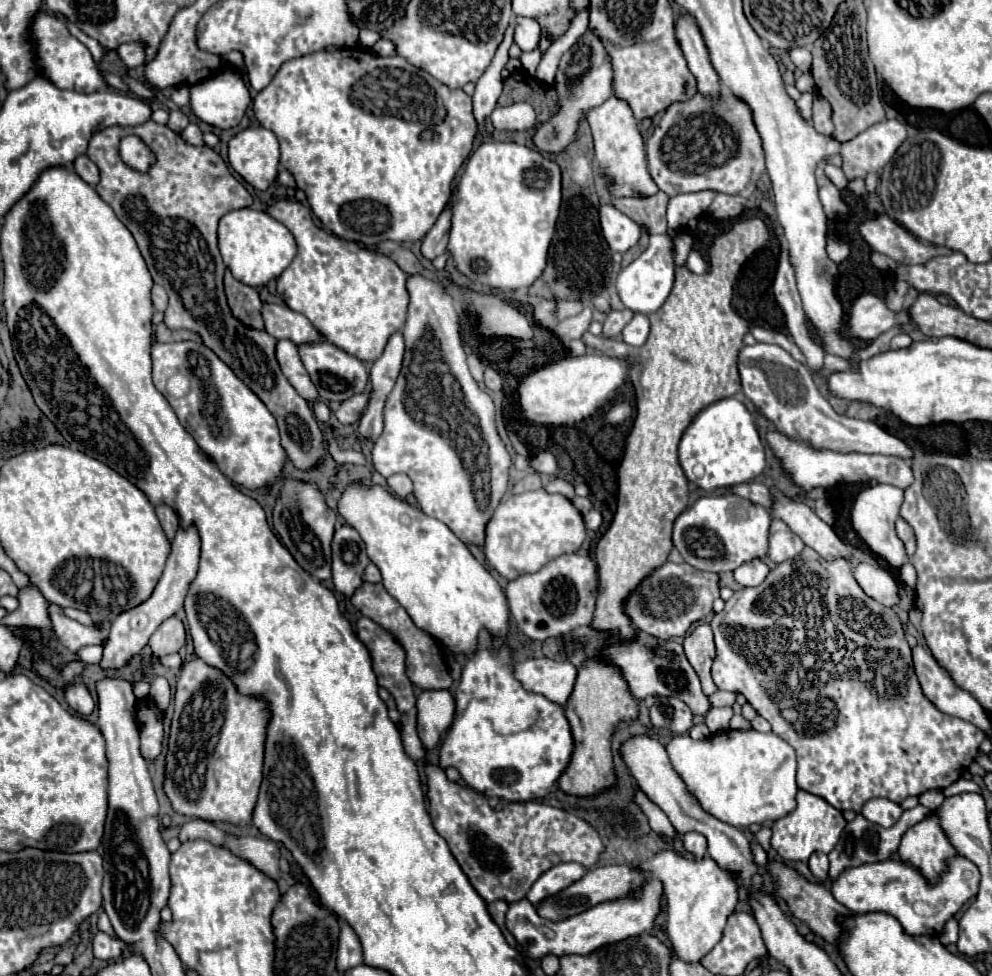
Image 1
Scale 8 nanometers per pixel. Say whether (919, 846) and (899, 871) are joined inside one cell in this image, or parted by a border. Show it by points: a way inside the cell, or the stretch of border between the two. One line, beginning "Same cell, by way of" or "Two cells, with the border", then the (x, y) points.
Two cells, with the border (900, 858), (904, 862), (908, 862), (908, 864), (918, 868), (931, 883), (936, 883), (939, 880), (940, 874), (946, 870), (946, 860), (957, 853)

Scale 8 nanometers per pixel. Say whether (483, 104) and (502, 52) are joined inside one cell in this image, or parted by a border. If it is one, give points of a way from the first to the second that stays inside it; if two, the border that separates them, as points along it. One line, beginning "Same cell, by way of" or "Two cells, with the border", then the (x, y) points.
Same cell, by way of (489, 93)

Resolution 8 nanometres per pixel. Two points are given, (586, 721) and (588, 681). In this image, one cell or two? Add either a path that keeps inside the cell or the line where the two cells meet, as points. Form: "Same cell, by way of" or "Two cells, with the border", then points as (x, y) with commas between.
Same cell, by way of (591, 701)

